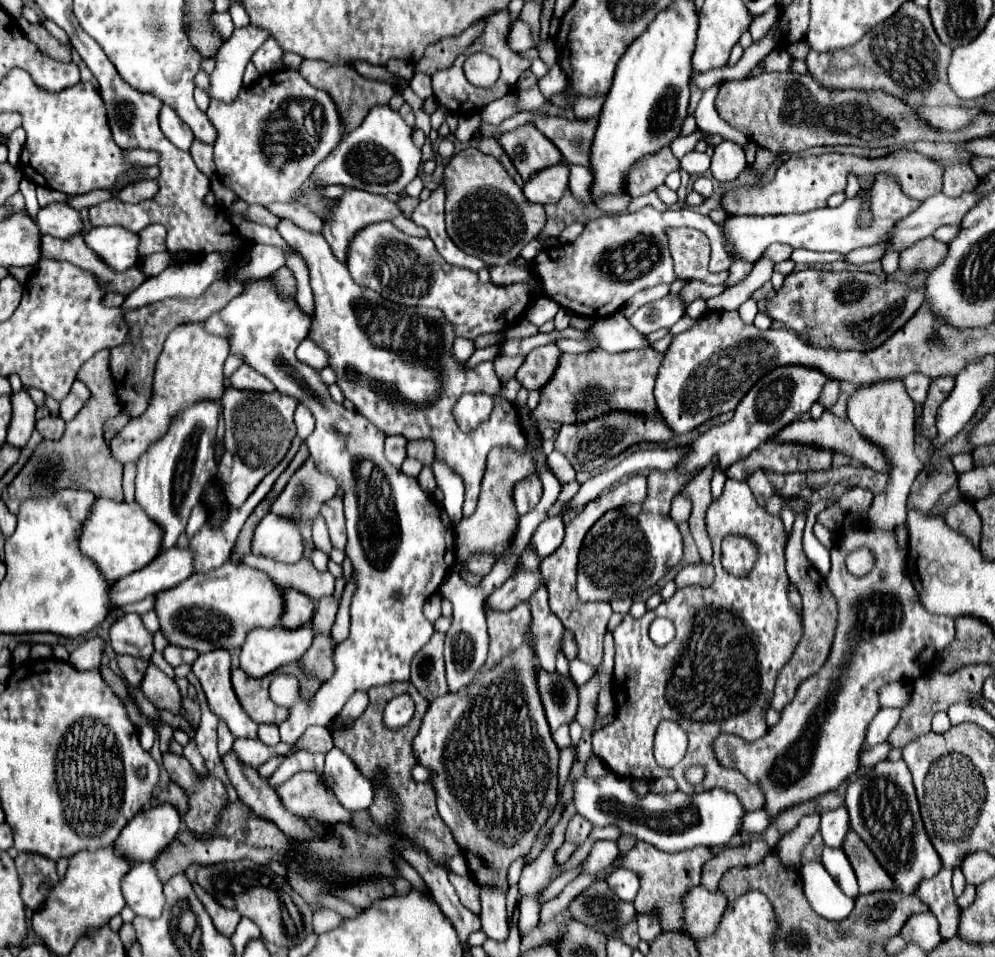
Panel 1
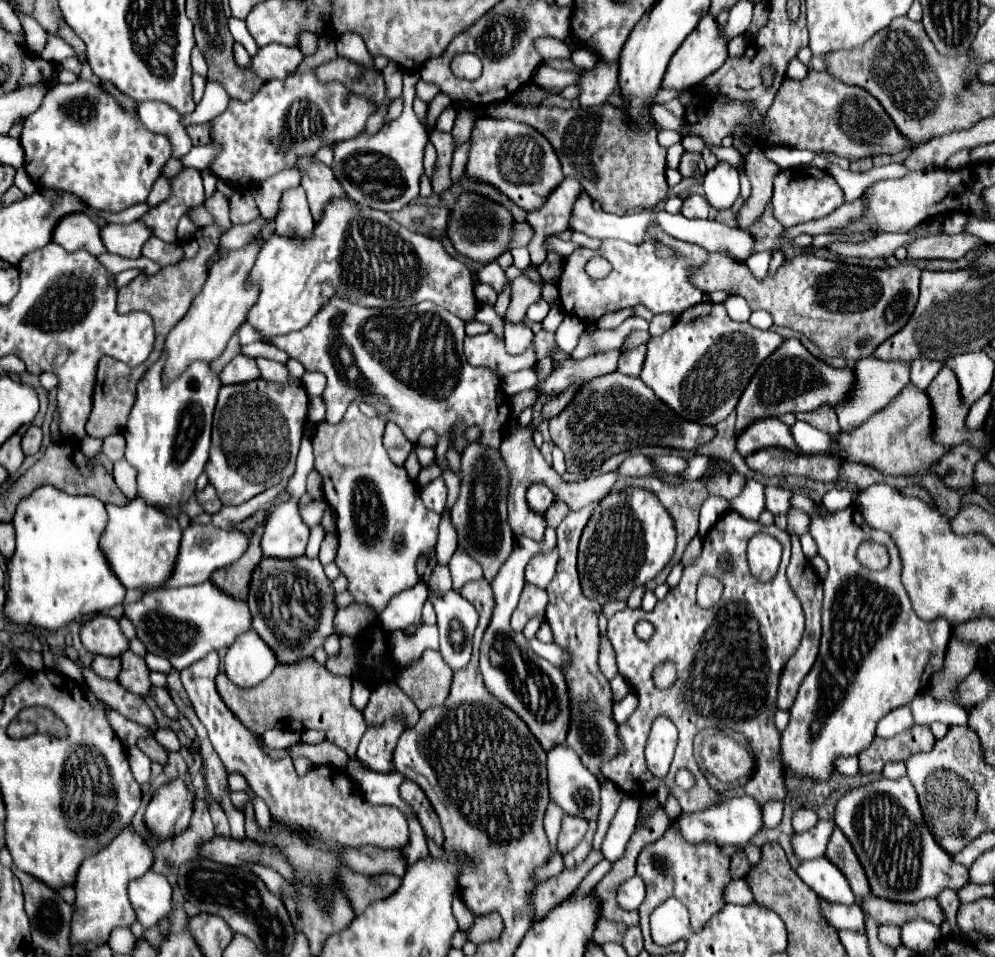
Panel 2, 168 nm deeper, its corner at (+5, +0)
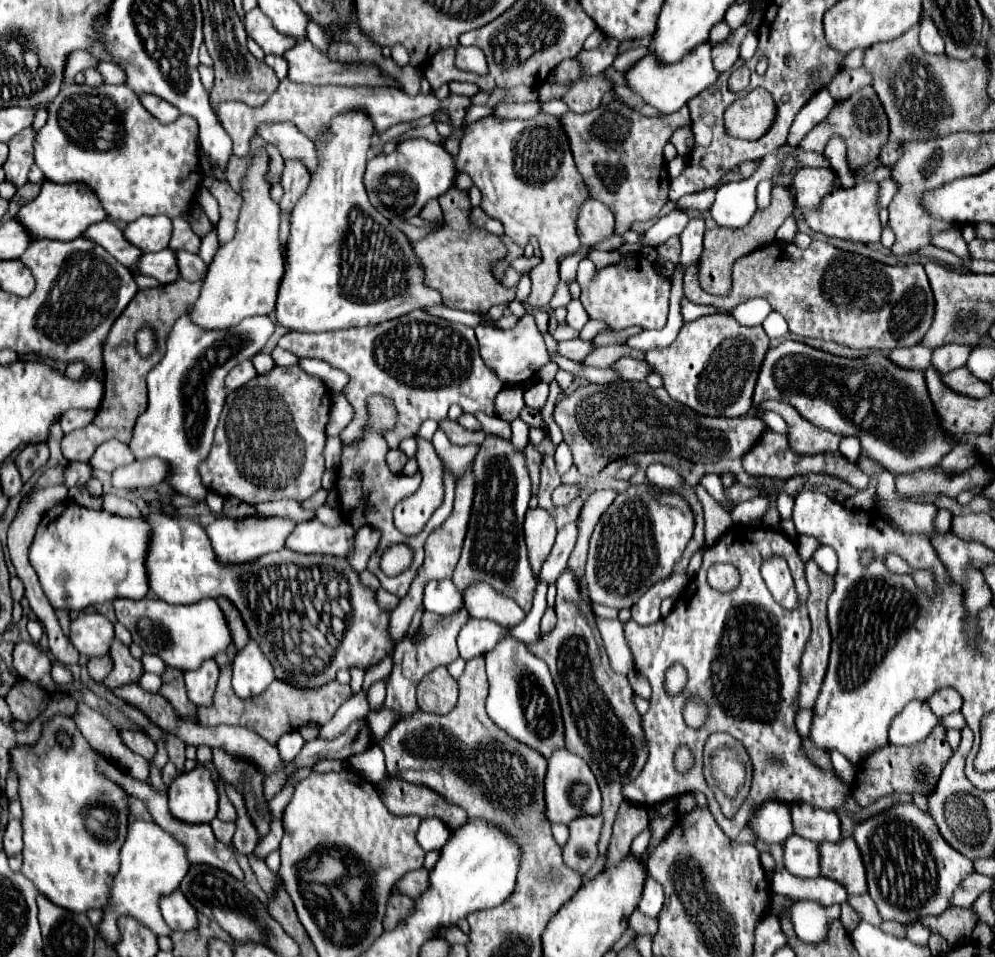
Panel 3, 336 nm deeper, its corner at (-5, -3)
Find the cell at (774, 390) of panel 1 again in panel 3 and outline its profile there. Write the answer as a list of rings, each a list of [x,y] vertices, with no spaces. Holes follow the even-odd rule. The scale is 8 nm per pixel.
[[[784,341],[768,351],[754,389],[756,409],[768,399],[788,399],[816,427],[844,437],[856,435],[862,451],[892,473],[930,469],[954,447],[954,441],[942,435],[942,427],[936,431],[924,373],[900,371],[876,351],[864,359],[844,359],[800,341]]]

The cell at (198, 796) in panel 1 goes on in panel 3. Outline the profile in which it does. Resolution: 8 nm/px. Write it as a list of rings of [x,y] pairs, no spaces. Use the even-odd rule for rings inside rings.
[[[122,729],[120,731],[124,743],[138,755],[142,755],[144,759],[152,759],[156,755],[156,743],[146,735],[146,733],[138,733],[138,731],[126,731]]]

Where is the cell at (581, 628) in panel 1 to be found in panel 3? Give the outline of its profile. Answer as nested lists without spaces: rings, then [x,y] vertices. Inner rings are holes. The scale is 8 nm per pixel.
[[[566,569],[556,581],[556,615],[558,623],[550,635],[542,635],[540,643],[528,645],[534,655],[540,655],[556,679],[556,689],[560,695],[564,725],[566,725],[566,749],[580,755],[592,769],[602,791],[602,817],[604,827],[598,841],[598,859],[604,857],[612,823],[616,819],[618,807],[624,801],[620,787],[634,779],[646,759],[648,747],[644,743],[644,733],[640,733],[640,713],[632,703],[632,687],[624,675],[616,675],[608,667],[608,657],[600,645],[596,627],[584,613],[594,613],[592,603],[582,597],[582,583],[572,569]]]

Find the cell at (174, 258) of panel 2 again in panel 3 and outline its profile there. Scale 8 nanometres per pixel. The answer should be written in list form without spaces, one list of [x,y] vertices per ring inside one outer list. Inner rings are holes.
[[[174,251],[176,253],[176,261],[178,261],[178,269],[180,269],[180,277],[188,279],[188,281],[196,281],[202,279],[208,271],[208,267],[204,267],[206,263],[190,251]]]

